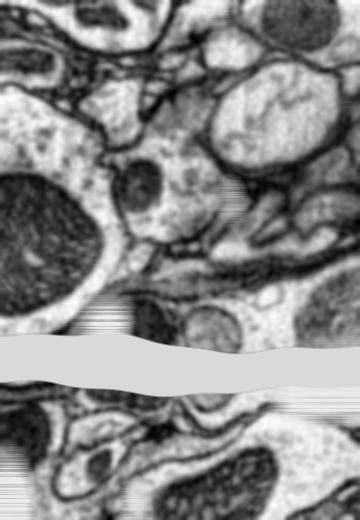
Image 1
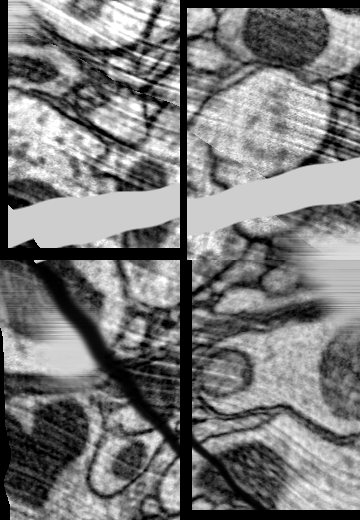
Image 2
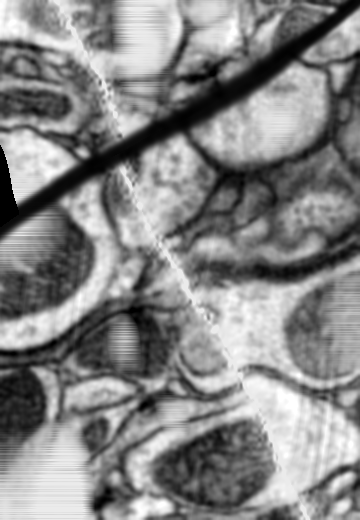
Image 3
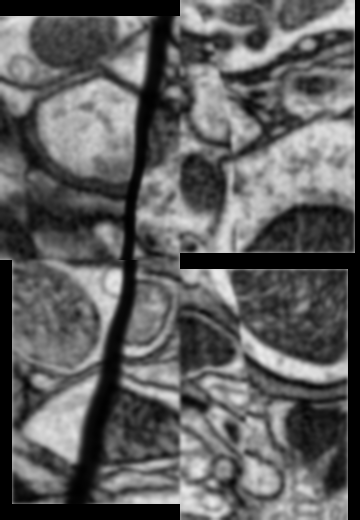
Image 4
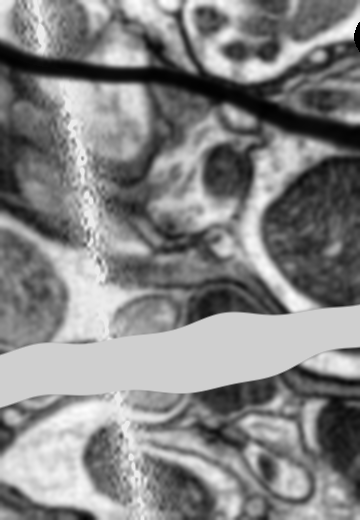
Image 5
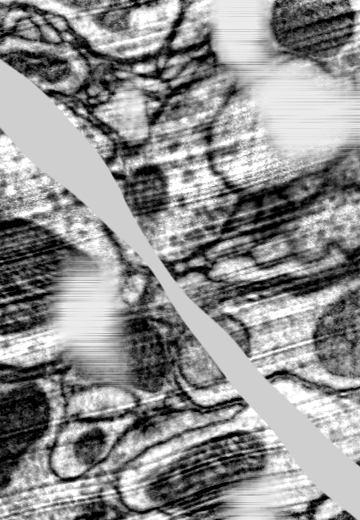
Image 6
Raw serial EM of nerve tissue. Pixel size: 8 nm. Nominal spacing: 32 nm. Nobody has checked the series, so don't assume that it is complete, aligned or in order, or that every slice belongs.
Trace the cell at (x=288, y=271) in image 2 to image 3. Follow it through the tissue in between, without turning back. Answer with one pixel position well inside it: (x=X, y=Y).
(x=262, y=225)

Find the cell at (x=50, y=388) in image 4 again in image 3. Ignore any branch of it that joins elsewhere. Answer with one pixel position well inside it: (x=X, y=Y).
(x=349, y=398)

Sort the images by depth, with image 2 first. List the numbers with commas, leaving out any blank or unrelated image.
2, 6, 3, 1, 5, 4

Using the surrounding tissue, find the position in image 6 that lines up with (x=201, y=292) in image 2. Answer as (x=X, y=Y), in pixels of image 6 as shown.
(x=194, y=259)

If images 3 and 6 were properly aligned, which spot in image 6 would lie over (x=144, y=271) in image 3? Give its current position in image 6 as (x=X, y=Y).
(x=147, y=285)

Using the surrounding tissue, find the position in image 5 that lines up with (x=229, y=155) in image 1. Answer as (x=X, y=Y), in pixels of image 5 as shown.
(x=136, y=154)

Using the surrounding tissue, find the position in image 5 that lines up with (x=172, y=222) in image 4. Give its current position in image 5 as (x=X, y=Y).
(x=192, y=200)

